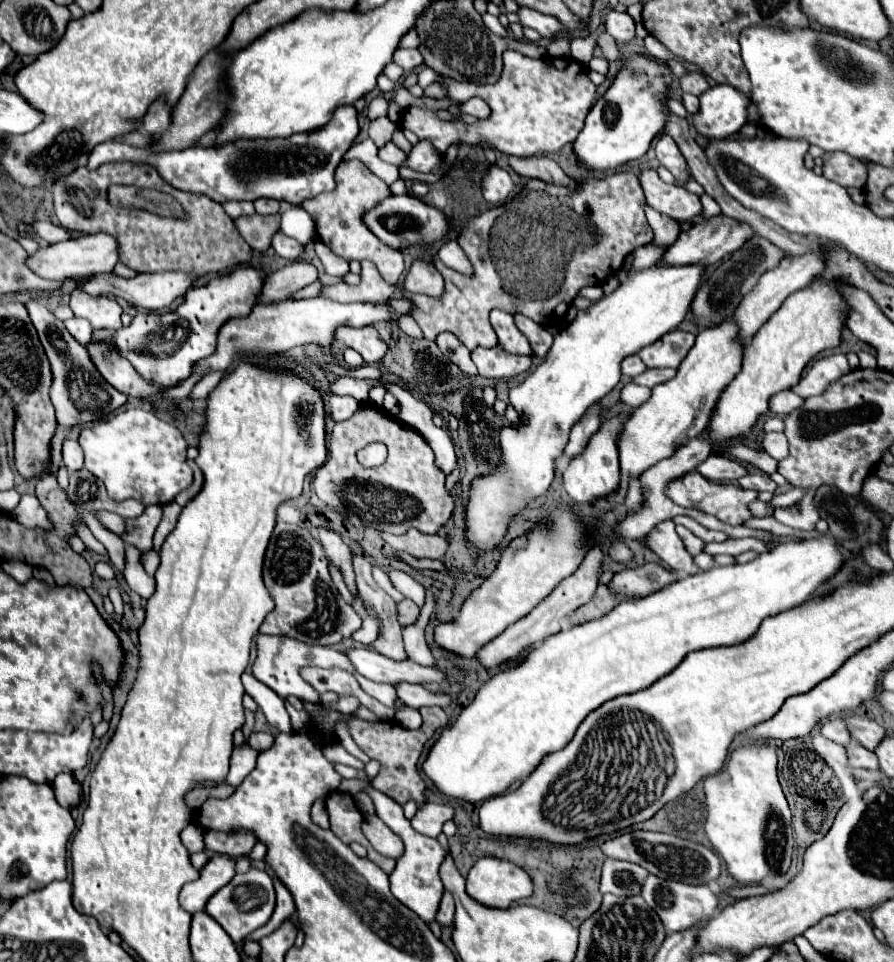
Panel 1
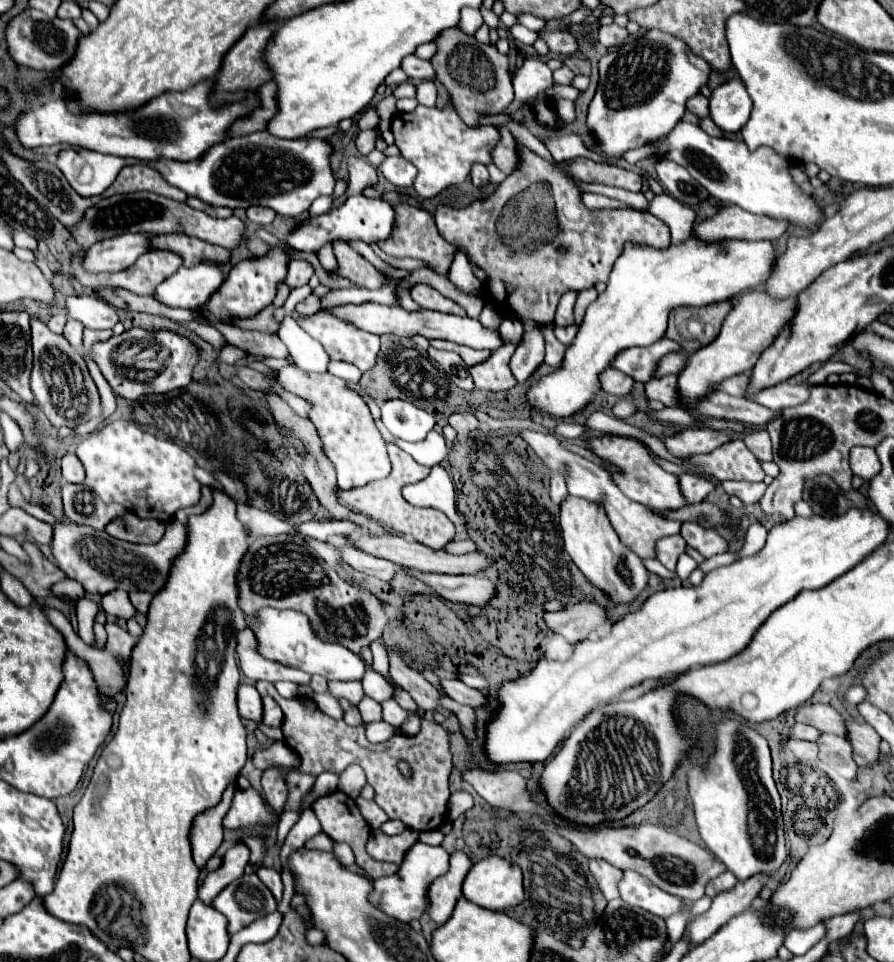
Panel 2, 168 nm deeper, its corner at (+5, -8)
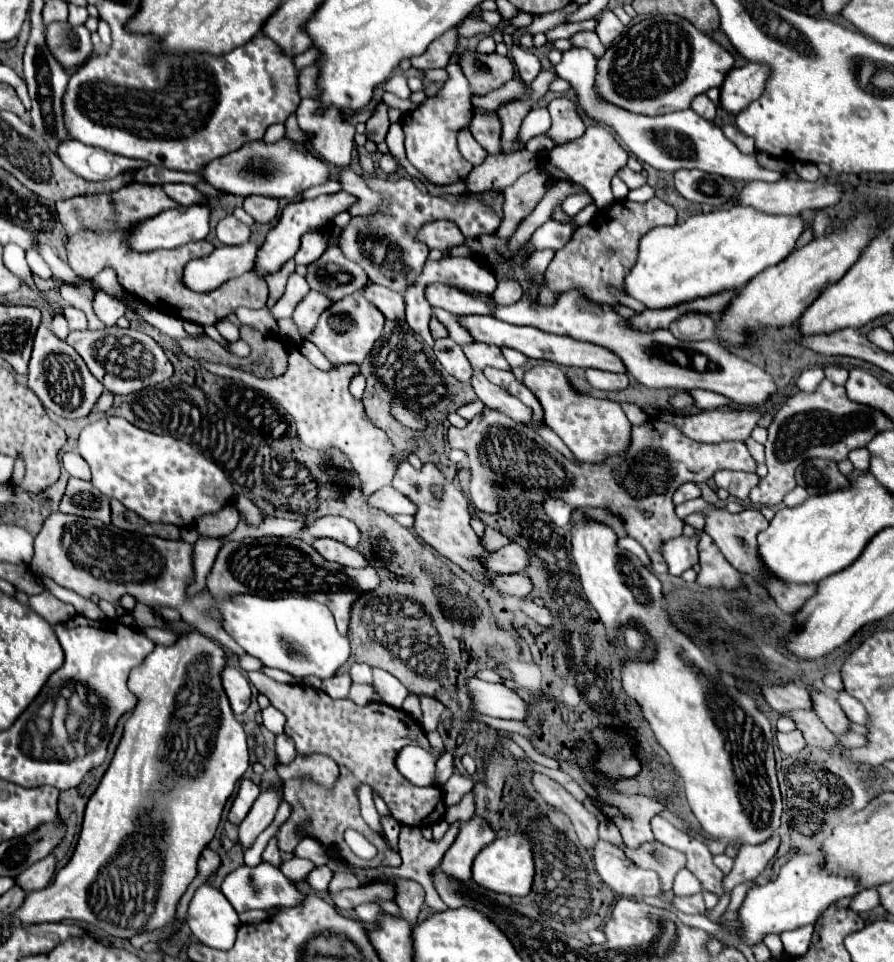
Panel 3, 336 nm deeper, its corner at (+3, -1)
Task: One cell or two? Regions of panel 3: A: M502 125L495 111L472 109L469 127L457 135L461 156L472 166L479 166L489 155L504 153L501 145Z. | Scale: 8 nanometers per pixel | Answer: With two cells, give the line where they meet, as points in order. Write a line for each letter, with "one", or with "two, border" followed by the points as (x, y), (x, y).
A: two, border (469, 127), (469, 132), (475, 141), (488, 155)

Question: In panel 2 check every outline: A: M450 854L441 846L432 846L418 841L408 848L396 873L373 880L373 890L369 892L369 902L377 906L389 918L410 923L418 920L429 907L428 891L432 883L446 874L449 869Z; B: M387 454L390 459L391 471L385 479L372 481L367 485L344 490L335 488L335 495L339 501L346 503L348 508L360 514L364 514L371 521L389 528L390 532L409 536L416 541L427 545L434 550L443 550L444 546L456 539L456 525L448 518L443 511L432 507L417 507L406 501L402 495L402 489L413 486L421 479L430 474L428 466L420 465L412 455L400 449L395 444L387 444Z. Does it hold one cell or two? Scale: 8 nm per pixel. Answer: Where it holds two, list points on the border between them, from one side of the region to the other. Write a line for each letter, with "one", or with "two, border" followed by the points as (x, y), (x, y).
A: one
B: one

